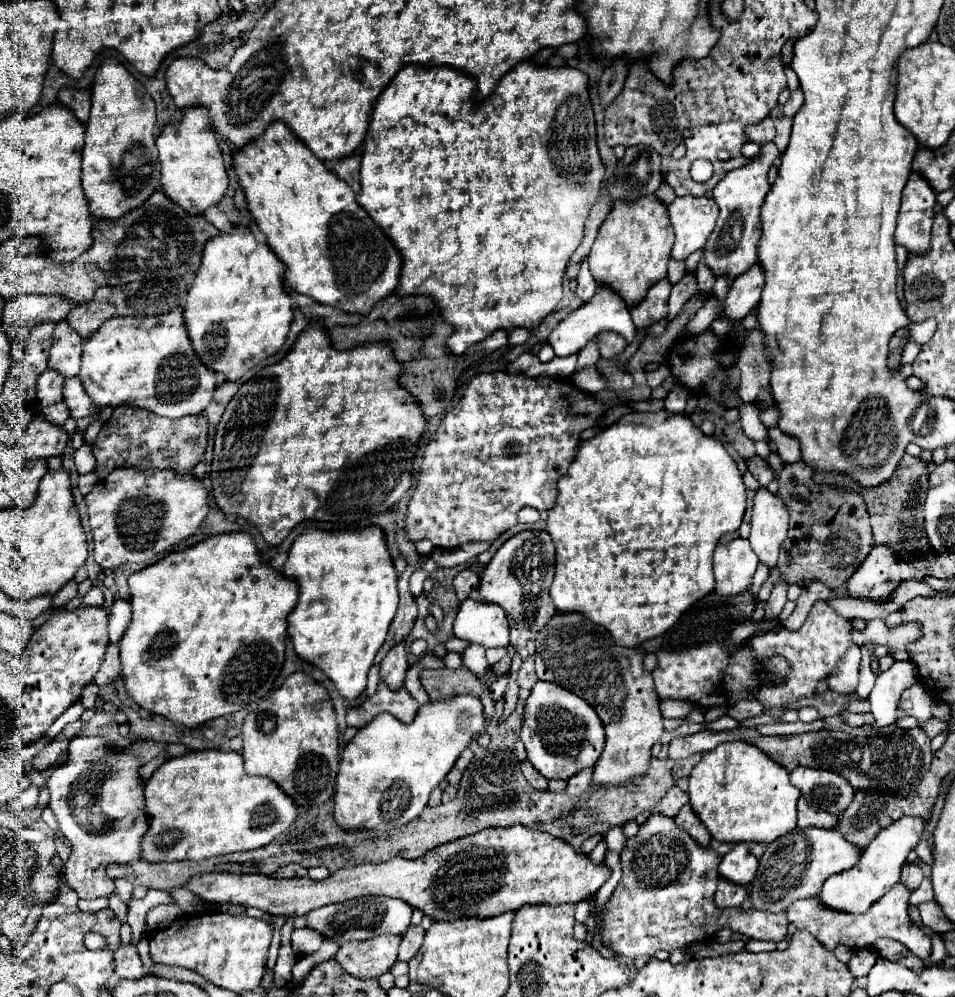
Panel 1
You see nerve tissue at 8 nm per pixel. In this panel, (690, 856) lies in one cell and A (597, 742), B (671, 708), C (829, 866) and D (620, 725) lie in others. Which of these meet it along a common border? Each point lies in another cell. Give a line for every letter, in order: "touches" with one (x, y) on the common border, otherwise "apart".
A: apart
B: apart
C: touches (767, 910)
D: apart

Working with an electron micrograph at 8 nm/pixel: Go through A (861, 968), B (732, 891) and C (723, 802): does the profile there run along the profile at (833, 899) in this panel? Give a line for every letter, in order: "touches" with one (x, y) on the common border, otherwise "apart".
A: apart
B: apart
C: apart

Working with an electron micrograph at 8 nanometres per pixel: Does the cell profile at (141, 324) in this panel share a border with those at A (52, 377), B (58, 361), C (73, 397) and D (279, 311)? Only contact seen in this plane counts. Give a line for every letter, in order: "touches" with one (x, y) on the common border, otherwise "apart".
A: apart
B: touches (81, 357)
C: touches (87, 393)
D: touches (192, 344)

